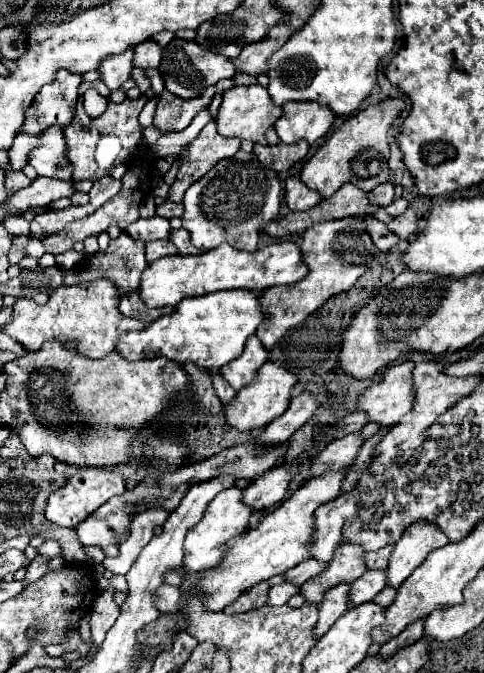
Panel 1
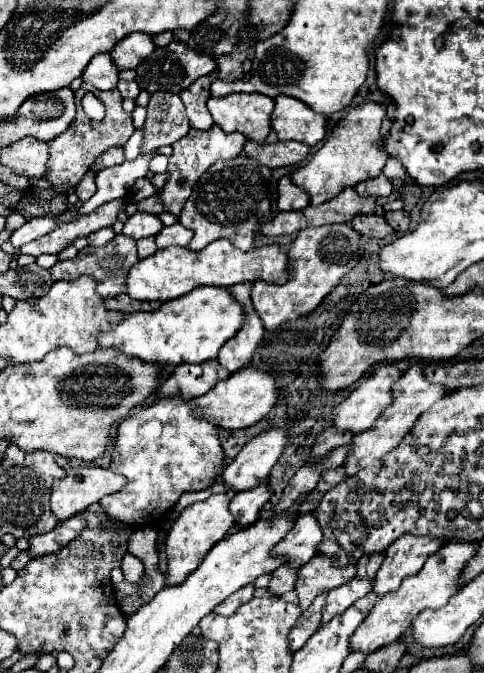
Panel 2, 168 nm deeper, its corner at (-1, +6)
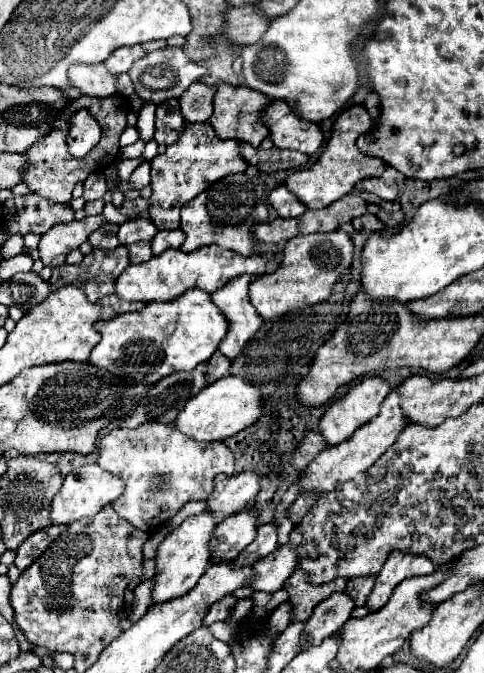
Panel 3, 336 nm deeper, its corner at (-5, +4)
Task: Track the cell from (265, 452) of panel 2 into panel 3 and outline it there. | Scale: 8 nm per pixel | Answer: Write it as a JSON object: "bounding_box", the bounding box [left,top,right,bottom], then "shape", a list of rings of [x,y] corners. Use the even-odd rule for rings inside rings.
{"bounding_box":[206,470,262,518],"shape":[[[246,470],[234,476],[220,474],[214,480],[212,496],[206,500],[208,510],[212,510],[216,518],[226,518],[250,506],[260,490],[260,480],[262,474],[258,470]]]}

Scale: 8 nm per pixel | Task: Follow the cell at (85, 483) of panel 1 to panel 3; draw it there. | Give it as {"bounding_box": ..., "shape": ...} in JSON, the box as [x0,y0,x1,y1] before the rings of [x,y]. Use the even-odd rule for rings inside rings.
{"bounding_box":[50,464,124,524],"shape":[[[98,464],[80,466],[64,478],[64,484],[62,484],[60,492],[52,500],[50,518],[52,518],[54,524],[72,524],[72,522],[76,522],[84,516],[94,516],[106,504],[114,502],[122,492],[124,492],[124,482],[118,476],[112,476],[110,472],[102,470]]]}

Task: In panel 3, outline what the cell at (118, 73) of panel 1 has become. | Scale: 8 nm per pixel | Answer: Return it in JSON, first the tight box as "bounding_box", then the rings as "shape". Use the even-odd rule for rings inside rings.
{"bounding_box":[68,64,116,98],"shape":[[[74,64],[68,72],[72,86],[76,86],[82,94],[94,98],[108,98],[116,94],[116,76],[108,72],[104,64]]]}

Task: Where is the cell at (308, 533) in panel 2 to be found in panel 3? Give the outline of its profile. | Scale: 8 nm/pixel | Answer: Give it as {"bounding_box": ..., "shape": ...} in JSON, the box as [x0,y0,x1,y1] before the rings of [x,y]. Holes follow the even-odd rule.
{"bounding_box":[246,526,306,592],"shape":[[[294,526],[290,532],[290,538],[284,546],[280,546],[272,556],[266,556],[254,564],[256,578],[246,584],[252,590],[262,590],[262,592],[276,592],[284,586],[284,582],[294,574],[298,568],[298,546],[306,544],[306,538],[302,536],[300,528]]]}

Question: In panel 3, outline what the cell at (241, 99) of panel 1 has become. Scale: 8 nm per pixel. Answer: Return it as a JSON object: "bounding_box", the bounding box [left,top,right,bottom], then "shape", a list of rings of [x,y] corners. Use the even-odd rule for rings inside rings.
{"bounding_box":[210,84,270,146],"shape":[[[218,84],[216,96],[214,96],[214,114],[210,118],[210,124],[214,130],[218,130],[218,136],[222,138],[234,138],[240,142],[250,142],[254,146],[260,146],[260,142],[268,136],[268,128],[262,124],[262,112],[268,108],[270,98],[262,96],[262,92],[254,92],[248,86],[228,86]]]}

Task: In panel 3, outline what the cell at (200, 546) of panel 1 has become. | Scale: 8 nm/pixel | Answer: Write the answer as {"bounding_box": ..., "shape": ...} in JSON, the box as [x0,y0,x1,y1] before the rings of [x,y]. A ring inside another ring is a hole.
{"bounding_box":[152,510,218,602],"shape":[[[204,510],[202,514],[186,518],[178,528],[174,528],[158,546],[156,552],[156,586],[152,590],[154,602],[166,602],[190,592],[200,576],[206,572],[210,564],[210,542],[214,538],[214,530],[218,526],[218,518]]]}

